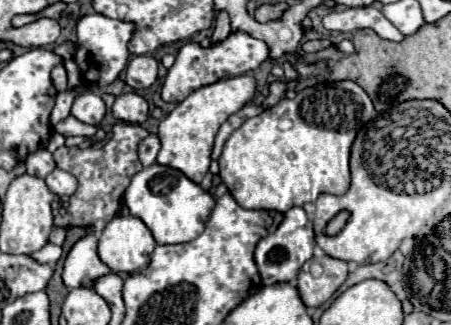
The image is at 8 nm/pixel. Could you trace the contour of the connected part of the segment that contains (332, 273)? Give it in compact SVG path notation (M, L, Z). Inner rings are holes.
M329 255L313 257L298 274L297 289L307 307L323 305L347 279L347 263Z

